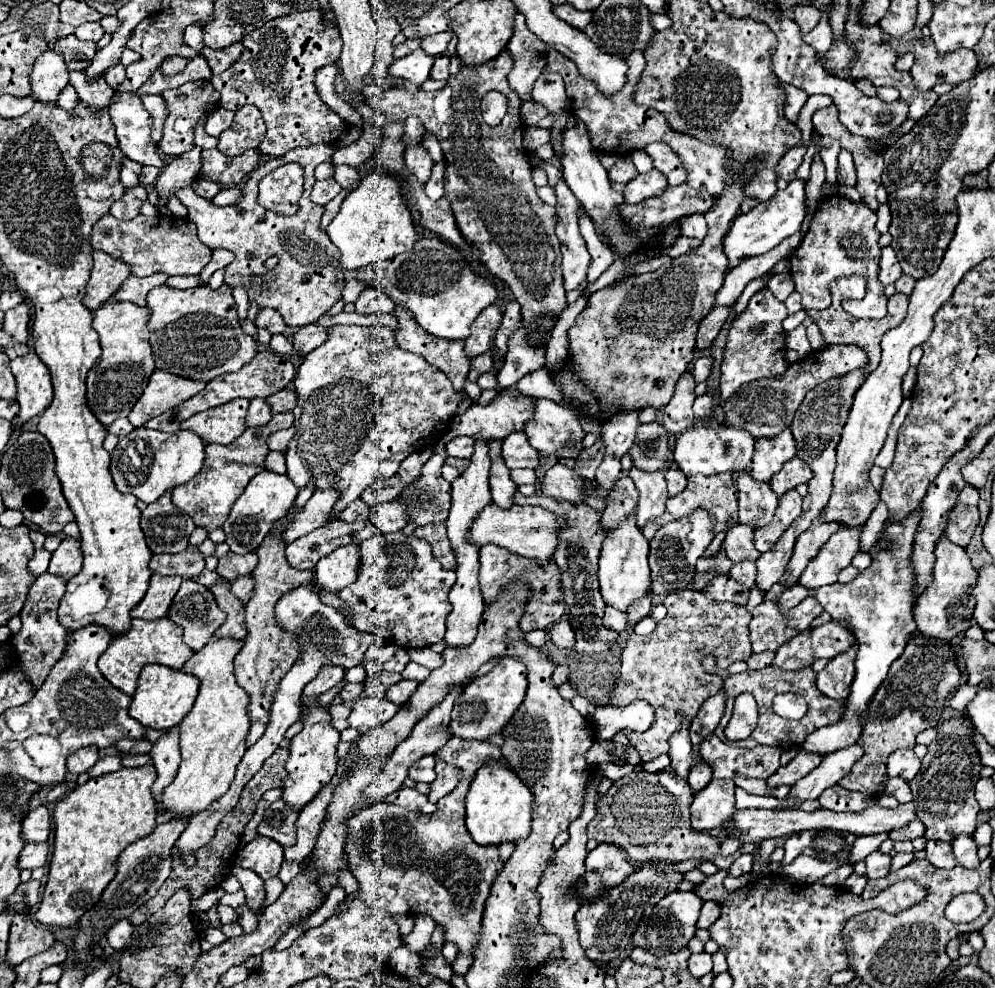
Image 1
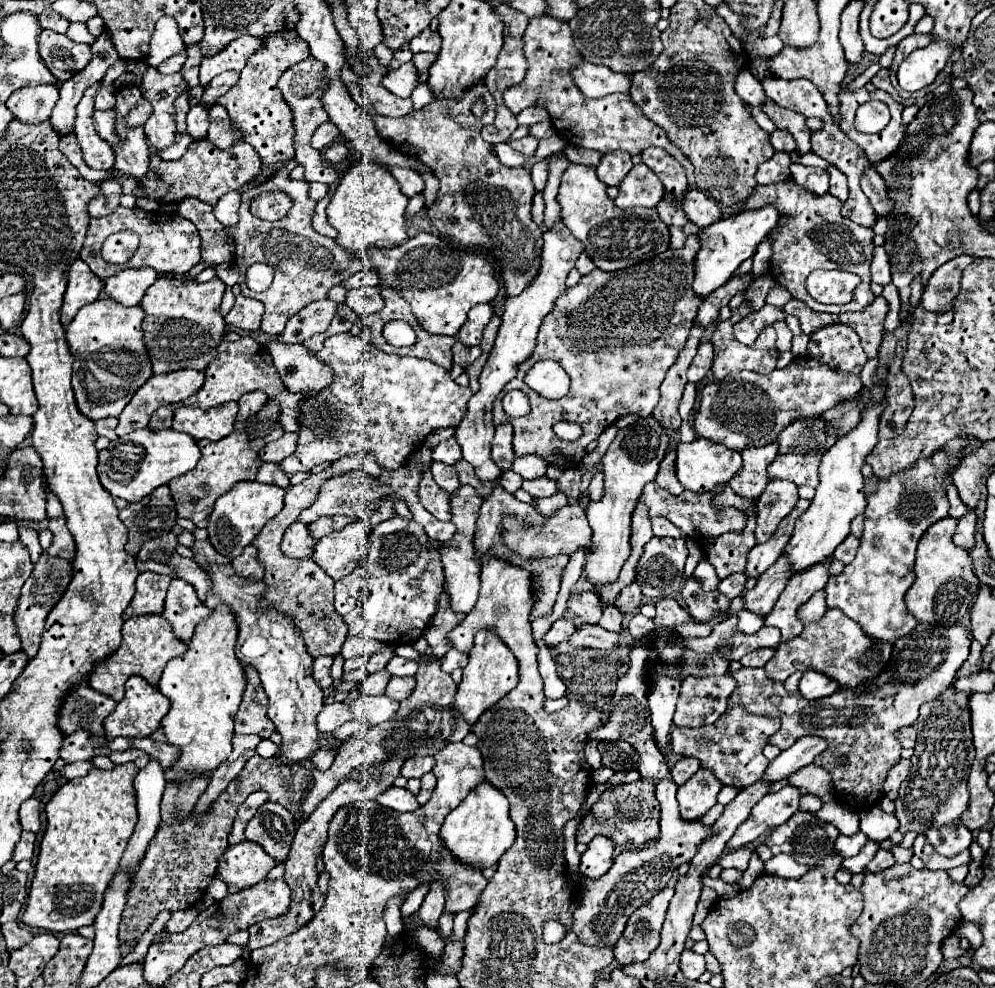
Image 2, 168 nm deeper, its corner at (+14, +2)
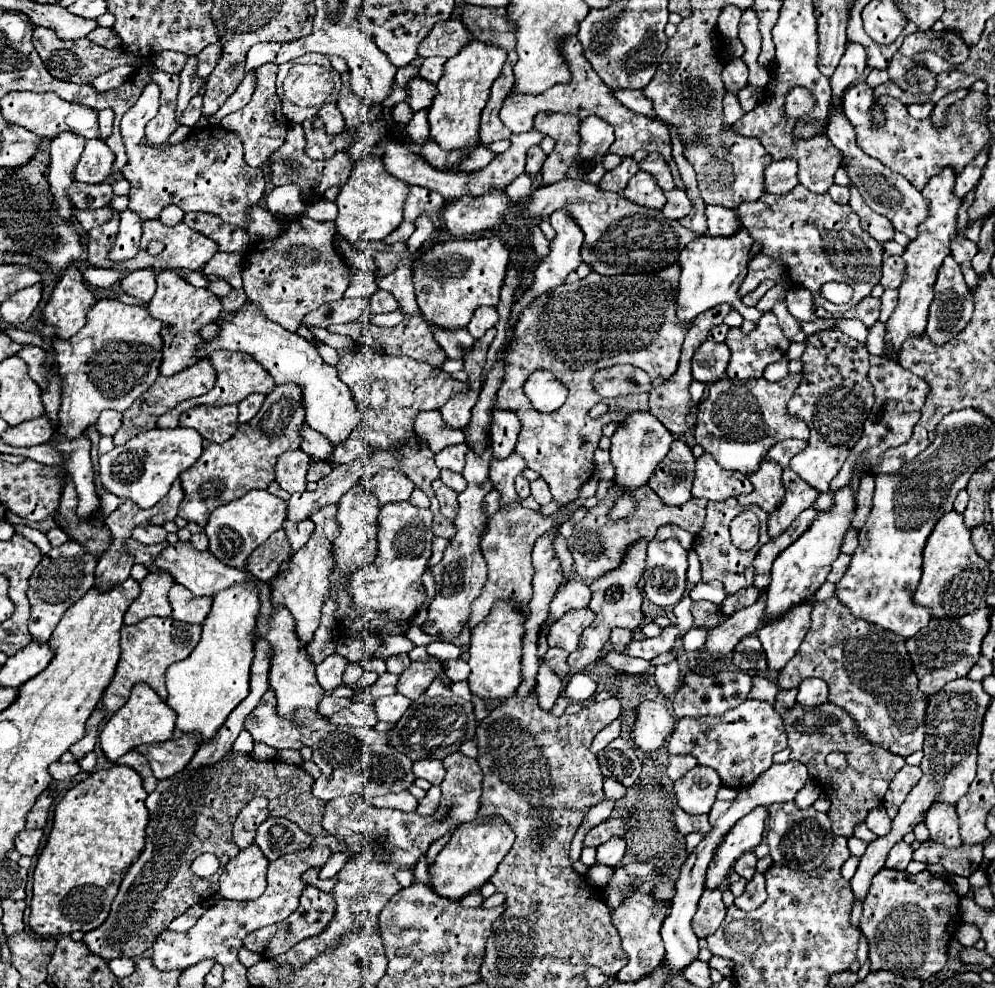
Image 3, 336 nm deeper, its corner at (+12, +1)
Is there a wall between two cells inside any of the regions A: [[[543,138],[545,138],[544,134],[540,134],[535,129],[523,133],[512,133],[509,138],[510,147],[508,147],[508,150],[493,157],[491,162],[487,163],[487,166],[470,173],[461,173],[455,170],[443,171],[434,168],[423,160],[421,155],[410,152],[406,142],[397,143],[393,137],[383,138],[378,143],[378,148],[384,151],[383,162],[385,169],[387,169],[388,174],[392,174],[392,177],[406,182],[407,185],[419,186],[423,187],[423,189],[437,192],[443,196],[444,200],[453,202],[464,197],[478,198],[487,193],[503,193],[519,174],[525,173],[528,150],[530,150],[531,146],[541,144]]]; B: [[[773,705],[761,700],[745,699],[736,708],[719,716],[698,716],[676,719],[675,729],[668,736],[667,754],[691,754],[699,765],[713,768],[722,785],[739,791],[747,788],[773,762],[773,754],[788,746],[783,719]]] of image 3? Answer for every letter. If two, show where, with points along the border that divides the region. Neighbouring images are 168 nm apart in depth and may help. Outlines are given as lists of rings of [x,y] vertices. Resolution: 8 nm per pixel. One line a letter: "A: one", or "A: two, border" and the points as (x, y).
A: one
B: one

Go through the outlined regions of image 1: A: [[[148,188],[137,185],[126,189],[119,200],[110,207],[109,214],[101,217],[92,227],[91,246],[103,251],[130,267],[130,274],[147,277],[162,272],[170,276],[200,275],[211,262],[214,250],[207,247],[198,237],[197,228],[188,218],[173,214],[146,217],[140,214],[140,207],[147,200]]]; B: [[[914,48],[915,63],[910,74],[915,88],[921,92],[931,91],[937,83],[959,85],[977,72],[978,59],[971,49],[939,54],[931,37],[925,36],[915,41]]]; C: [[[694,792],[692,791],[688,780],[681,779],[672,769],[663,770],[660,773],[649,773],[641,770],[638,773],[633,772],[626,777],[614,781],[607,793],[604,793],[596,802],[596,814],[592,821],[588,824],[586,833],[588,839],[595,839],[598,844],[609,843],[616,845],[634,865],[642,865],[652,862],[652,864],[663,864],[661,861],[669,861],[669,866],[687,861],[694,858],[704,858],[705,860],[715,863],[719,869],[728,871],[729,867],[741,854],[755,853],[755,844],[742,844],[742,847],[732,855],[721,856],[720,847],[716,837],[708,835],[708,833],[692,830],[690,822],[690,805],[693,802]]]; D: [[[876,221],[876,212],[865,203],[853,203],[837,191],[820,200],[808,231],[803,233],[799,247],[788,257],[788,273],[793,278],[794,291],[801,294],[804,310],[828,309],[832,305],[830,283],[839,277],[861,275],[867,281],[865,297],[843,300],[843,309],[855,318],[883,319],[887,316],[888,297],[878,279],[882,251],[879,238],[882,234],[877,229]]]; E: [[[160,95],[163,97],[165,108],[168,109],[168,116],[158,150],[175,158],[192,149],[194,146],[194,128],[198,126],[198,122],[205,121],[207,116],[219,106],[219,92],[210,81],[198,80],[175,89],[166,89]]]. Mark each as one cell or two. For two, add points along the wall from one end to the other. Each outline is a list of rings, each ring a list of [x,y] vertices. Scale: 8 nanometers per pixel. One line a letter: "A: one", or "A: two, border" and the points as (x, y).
A: two, border (109, 214), (125, 220), (139, 214)
B: one
C: one
D: one
E: one

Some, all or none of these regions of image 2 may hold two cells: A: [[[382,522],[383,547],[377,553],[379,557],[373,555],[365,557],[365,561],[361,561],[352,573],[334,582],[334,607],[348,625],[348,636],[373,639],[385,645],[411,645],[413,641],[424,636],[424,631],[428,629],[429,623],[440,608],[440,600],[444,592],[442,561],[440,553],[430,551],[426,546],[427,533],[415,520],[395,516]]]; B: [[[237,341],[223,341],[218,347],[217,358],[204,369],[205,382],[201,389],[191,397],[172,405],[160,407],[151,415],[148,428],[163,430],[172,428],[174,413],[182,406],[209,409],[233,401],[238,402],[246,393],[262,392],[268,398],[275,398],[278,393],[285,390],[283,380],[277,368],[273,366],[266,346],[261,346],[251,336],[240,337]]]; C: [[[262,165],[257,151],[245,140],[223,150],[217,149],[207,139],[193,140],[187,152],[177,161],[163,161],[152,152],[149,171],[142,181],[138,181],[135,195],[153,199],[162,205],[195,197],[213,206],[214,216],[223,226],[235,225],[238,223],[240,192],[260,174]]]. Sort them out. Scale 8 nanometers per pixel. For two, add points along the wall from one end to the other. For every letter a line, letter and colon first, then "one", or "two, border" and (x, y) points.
A: one
B: one
C: two, border (240, 191), (229, 190), (213, 206)

